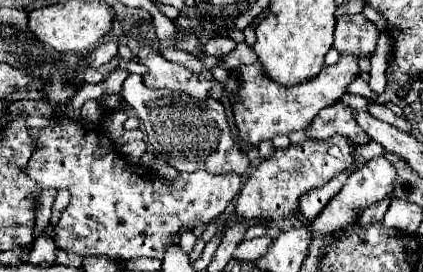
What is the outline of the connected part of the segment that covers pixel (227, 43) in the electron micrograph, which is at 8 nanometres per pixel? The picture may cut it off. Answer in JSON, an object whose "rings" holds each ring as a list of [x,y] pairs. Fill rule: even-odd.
{"rings":[[[216,37],[216,39],[210,39],[202,51],[204,55],[212,55],[212,57],[220,57],[220,55],[226,55],[228,51],[234,49],[234,41],[230,37]]]}

